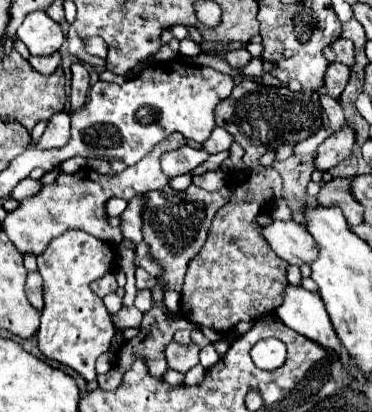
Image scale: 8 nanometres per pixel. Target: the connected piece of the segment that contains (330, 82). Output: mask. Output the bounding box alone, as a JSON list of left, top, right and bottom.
[326,62,350,100]

